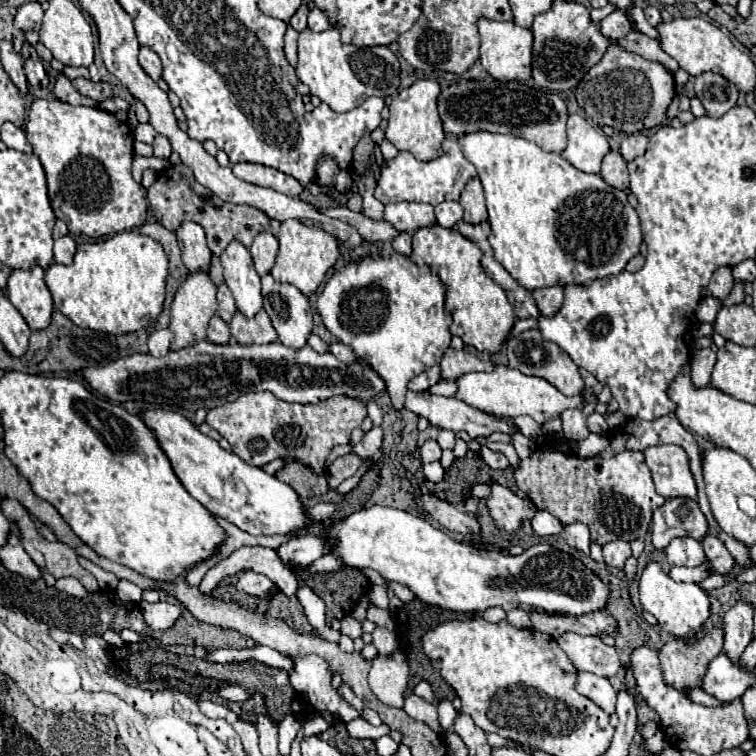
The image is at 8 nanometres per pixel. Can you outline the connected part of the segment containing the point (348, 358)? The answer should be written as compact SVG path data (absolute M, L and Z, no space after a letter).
M335 341L335 343L331 343L329 345L329 351L339 359L339 361L343 361L343 363L353 363L353 361L359 361L359 359L355 359L355 353L349 349L349 347L345 347L343 343L339 343L339 341Z

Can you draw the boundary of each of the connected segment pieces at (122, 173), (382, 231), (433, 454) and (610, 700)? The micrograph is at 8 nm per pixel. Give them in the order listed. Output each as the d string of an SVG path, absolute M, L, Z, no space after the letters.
M35 99L29 109L25 131L27 141L33 145L33 153L41 159L41 165L45 169L51 207L57 219L63 217L67 221L73 235L97 239L115 235L119 231L129 231L145 223L147 199L145 189L131 177L133 133L127 123L119 121L113 113L97 107L73 107L59 99Z
M317 207L319 213L327 215L327 217L335 217L335 219L341 219L345 223L351 223L357 227L359 235L367 241L383 241L383 243L391 243L393 237L397 235L397 231L387 223L387 221L373 221L373 219L367 219L363 217L361 213L353 213L349 211L347 207L335 207L335 209L323 209L323 207Z
M427 439L419 451L421 451L423 463L431 463L431 461L441 459L441 445L435 439Z
M579 673L577 675L577 691L589 697L595 705L599 705L605 713L615 713L615 697L617 691L609 683L607 677L599 677L593 673Z

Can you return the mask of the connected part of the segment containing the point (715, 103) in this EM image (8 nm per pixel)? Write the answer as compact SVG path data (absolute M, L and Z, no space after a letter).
M707 71L695 79L695 93L709 117L721 117L737 105L739 89L723 75Z

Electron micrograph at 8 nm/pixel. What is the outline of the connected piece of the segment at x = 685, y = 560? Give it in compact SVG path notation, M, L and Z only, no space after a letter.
M691 537L673 539L667 545L665 555L667 555L671 565L685 565L685 567L697 567L705 559L701 543L697 539L691 539Z

